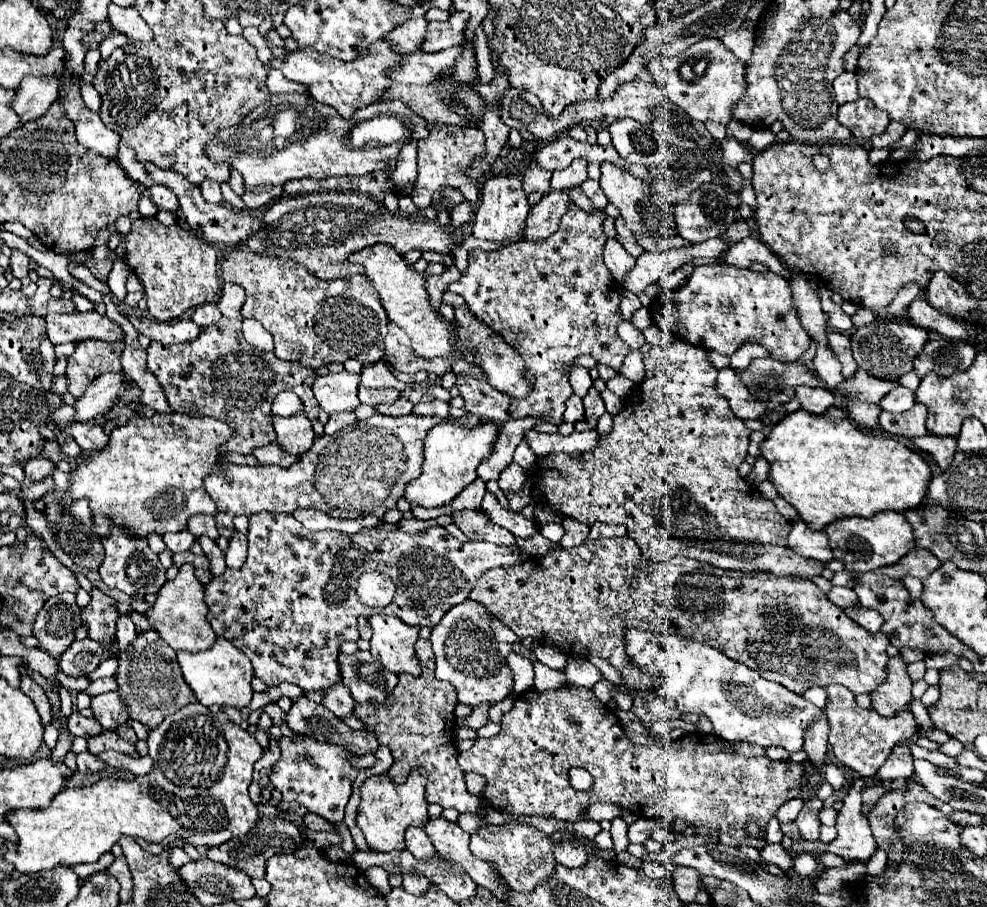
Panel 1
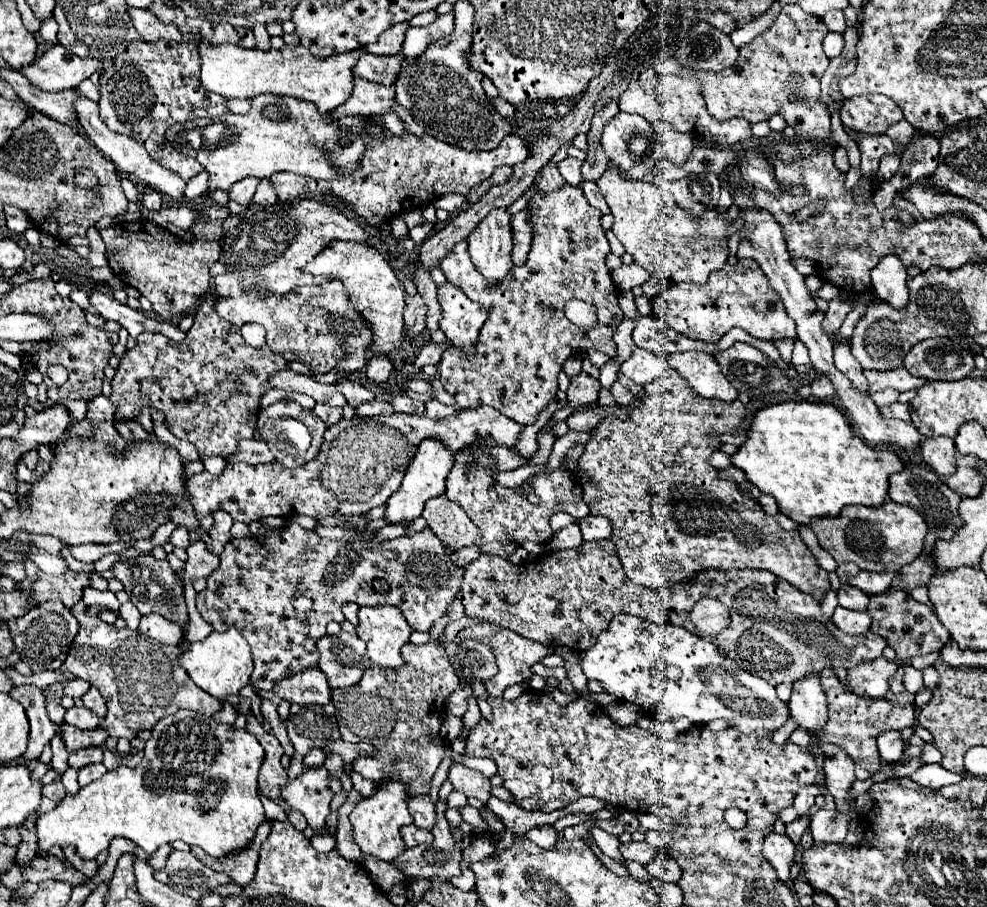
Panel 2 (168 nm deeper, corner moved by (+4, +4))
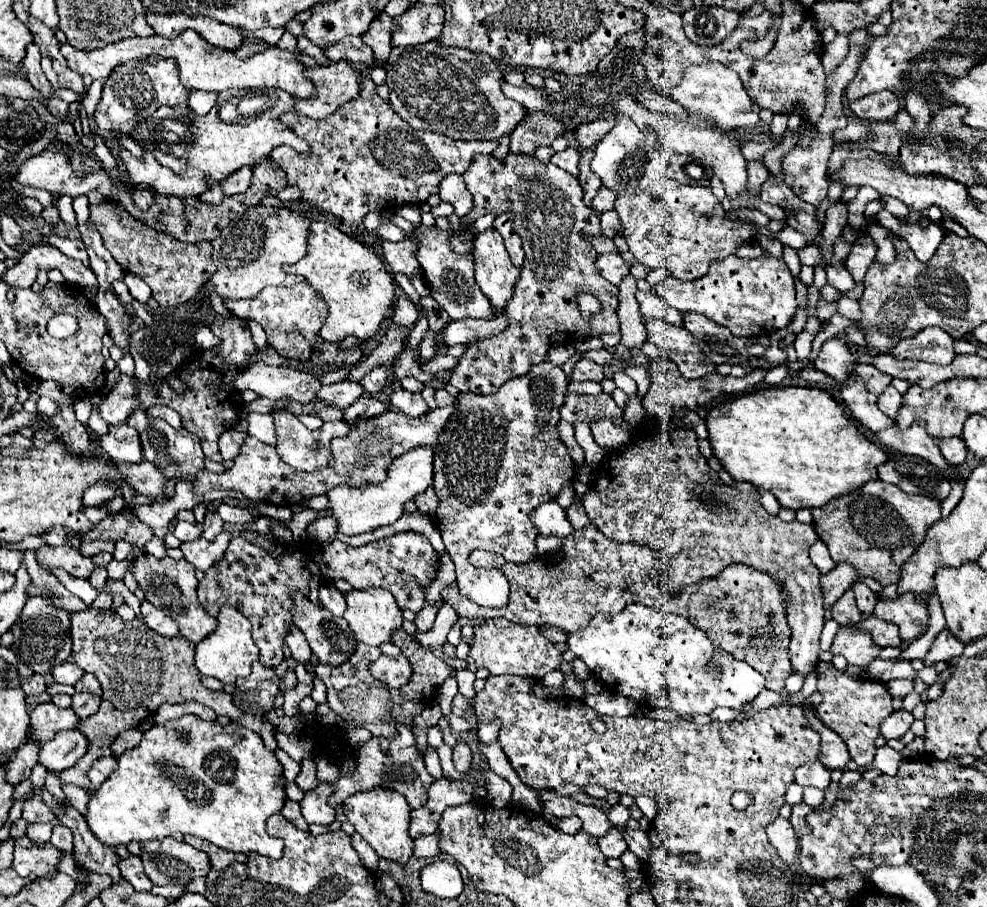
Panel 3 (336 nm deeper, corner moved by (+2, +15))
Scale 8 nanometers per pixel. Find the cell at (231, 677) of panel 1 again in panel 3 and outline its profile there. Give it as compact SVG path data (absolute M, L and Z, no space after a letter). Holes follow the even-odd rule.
M222 606L218 612L216 632L196 646L196 668L202 676L218 678L224 684L234 684L238 678L250 674L250 666L254 660L258 660L258 648L252 642L248 620L236 608Z

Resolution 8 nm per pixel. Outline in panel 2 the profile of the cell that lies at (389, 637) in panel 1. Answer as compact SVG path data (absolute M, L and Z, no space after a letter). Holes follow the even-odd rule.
M392 605L382 607L360 607L360 623L356 625L358 637L368 647L368 657L380 667L402 667L402 647L410 641L412 627L404 619L402 611Z

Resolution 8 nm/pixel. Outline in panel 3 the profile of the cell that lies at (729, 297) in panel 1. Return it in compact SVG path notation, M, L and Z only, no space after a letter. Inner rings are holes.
M766 254L758 256L758 258L726 256L722 260L714 260L710 264L710 272L698 280L684 282L684 280L670 276L662 284L658 284L656 290L672 308L676 308L680 312L700 312L700 314L708 316L710 320L714 320L716 324L730 328L734 336L764 336L764 334L782 330L792 322L796 308L798 308L794 282L796 282L796 278L790 274L790 270L782 258L774 258L774 256L766 256Z

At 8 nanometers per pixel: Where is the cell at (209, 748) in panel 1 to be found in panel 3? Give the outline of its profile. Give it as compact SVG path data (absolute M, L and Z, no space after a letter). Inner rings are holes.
M182 716L166 724L156 724L144 732L140 744L118 758L118 770L90 794L88 804L88 828L104 846L128 844L132 840L162 840L174 834L192 834L212 842L218 848L242 854L262 854L272 860L282 858L284 842L266 832L266 820L272 814L280 814L286 802L282 776L282 764L272 750L264 746L256 732L232 722L220 726L218 722L206 722L196 716Z

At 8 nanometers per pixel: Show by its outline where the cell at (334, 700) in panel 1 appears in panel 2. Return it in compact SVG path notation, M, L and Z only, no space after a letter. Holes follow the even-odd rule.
M306 669L278 683L274 691L258 691L258 695L274 701L276 705L282 701L288 701L290 705L328 705L332 701L332 687L320 669Z

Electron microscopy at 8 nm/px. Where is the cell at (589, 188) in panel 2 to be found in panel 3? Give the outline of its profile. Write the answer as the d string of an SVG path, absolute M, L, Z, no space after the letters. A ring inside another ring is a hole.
M602 186L592 204L594 204L594 210L602 214L602 212L608 212L608 210L614 210L614 200L616 200L616 194L608 192L608 188Z

